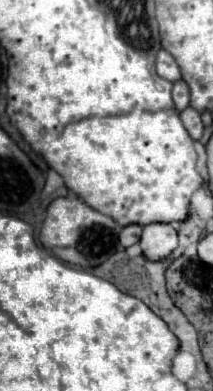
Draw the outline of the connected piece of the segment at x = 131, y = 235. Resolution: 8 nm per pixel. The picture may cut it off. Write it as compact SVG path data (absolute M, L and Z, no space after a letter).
M136 224L122 228L122 230L120 230L120 244L122 244L124 248L136 244L138 238L140 238L140 232L142 232L142 226L136 226Z

